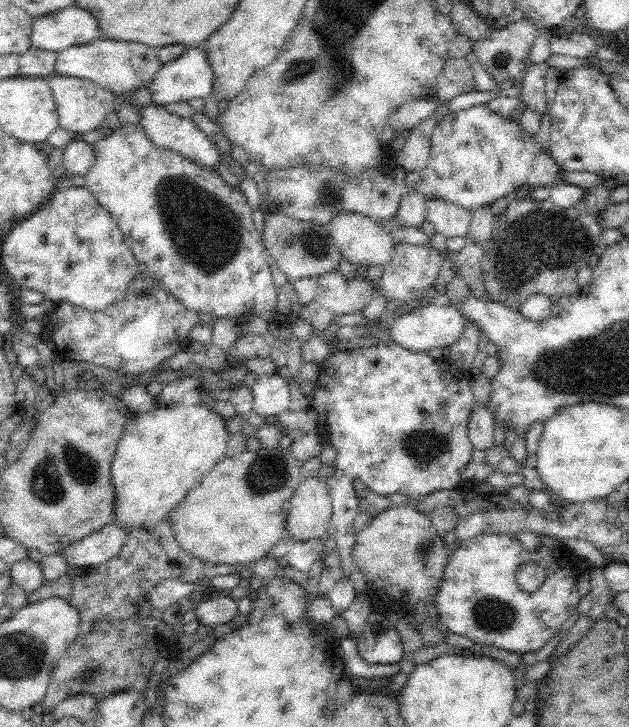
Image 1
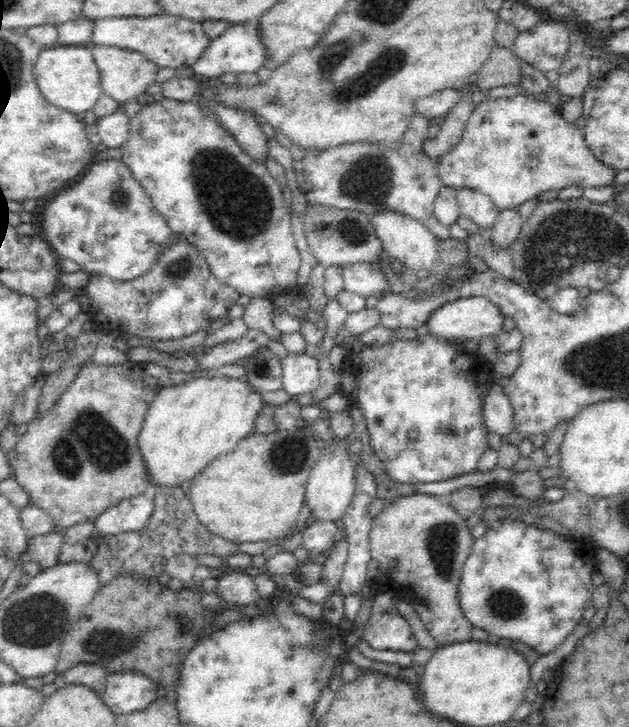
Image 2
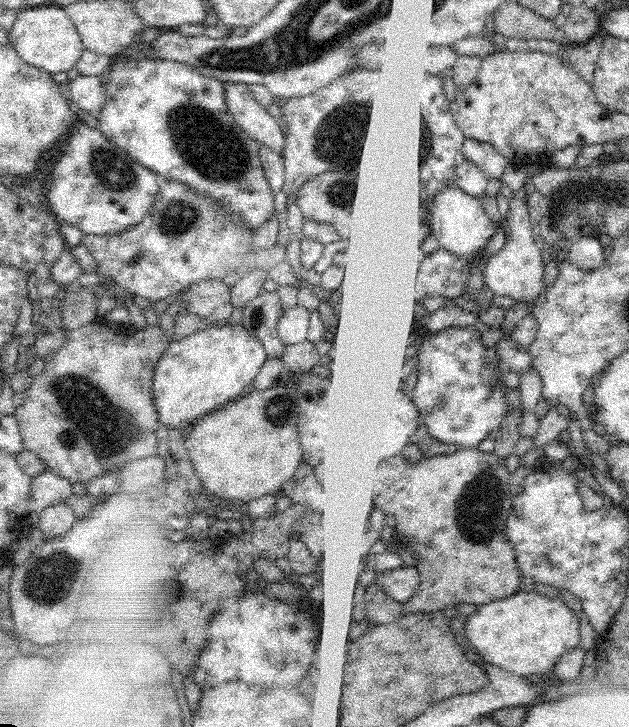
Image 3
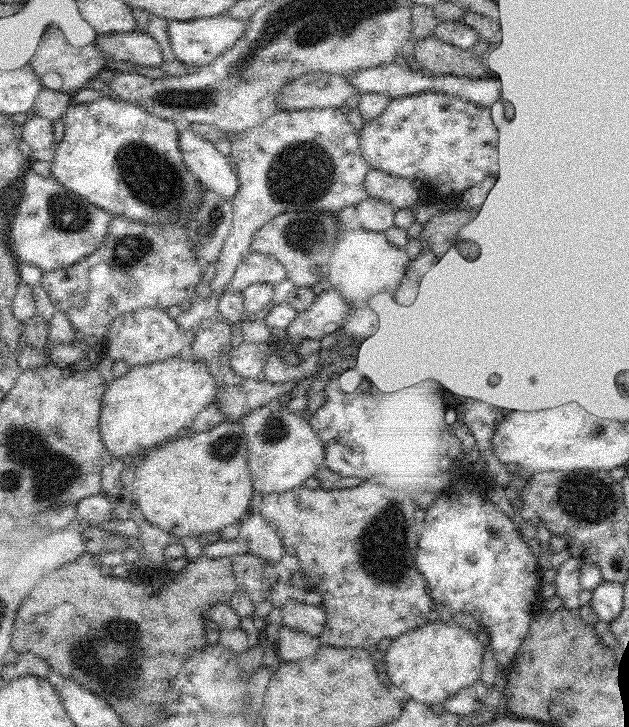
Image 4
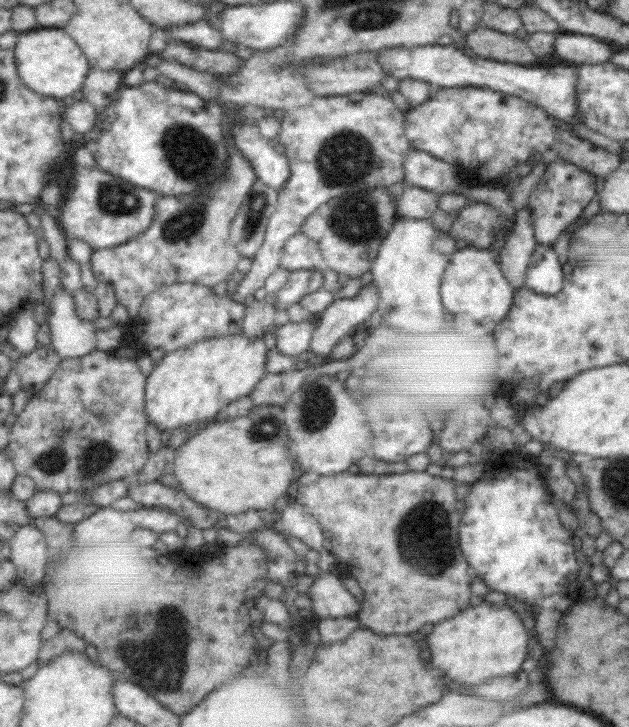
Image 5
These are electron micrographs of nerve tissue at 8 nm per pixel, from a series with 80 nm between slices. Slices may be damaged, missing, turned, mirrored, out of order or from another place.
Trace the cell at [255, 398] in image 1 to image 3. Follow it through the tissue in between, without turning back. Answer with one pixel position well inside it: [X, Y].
[293, 326]

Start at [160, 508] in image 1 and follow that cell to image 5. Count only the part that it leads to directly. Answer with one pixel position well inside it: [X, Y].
[190, 386]

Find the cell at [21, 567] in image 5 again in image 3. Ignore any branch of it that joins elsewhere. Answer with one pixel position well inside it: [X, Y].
[55, 522]

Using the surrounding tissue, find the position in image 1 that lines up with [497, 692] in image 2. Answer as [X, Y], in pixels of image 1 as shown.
[488, 698]

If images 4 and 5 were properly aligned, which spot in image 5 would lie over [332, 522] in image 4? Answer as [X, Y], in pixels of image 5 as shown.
[372, 509]

